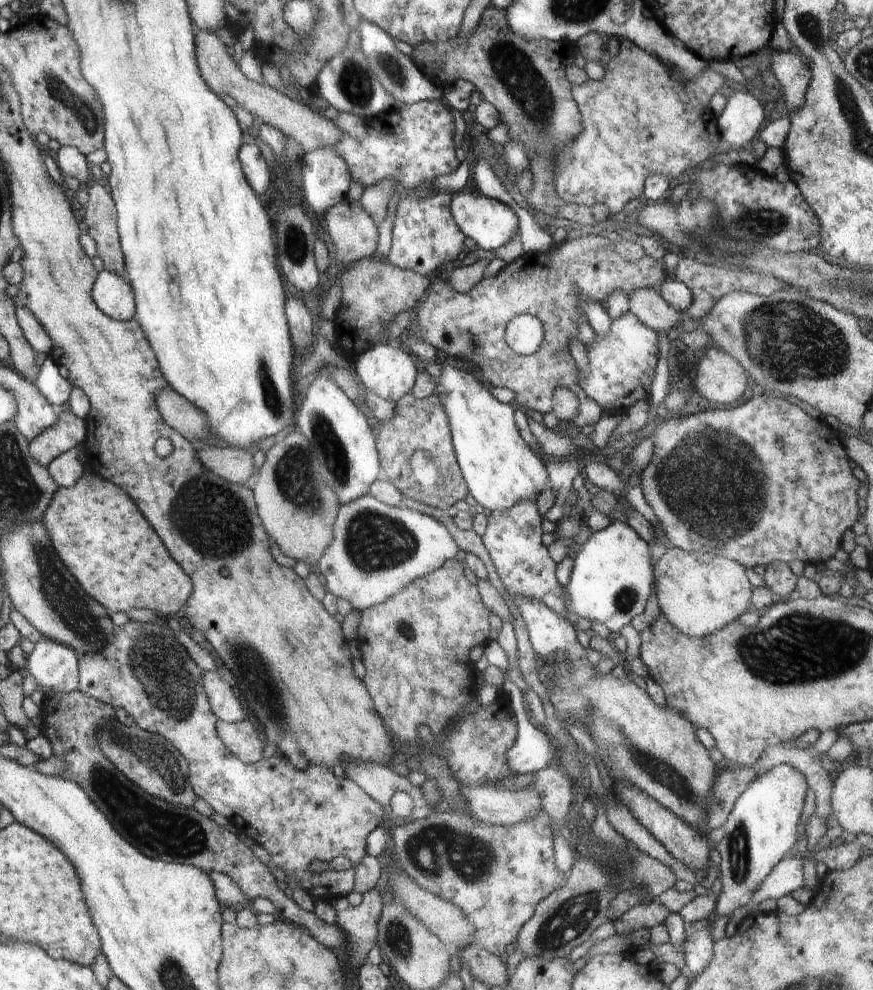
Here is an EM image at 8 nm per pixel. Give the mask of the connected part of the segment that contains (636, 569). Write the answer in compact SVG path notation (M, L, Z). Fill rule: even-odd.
M612 521L605 529L595 532L584 543L576 558L568 582L568 610L570 614L586 625L598 622L610 632L618 632L632 622L637 614L642 614L652 590L656 589L656 574L652 564L652 552L648 542L630 525L621 521Z

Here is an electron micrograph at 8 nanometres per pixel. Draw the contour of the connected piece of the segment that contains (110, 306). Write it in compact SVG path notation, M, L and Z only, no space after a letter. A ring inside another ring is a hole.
M100 271L95 282L95 303L112 320L127 321L135 318L135 291L131 283L119 273Z

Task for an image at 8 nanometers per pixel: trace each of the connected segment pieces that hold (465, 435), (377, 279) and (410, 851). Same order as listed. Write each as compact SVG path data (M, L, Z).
M443 366L442 374L436 379L436 383L438 386L435 394L444 404L444 412L448 416L457 462L462 469L468 493L477 504L485 508L488 513L494 510L506 512L524 500L536 502L540 492L549 488L548 472L542 464L539 453L534 452L519 433L514 418L515 405L496 400L480 380L476 380L470 372L460 368Z
M383 255L366 256L343 269L340 283L342 302L333 319L335 347L343 353L346 360L353 363L356 356L360 356L364 350L382 342L390 323L398 314L417 308L432 285L433 277L426 278L413 270L393 265Z
M540 808L540 812L538 812L534 818L526 820L526 822L520 822L520 824L514 824L514 826L510 826L510 828L502 828L502 826L482 823L468 815L449 812L434 812L434 814L430 814L430 816L424 818L424 820L414 820L414 822L408 822L408 824L402 824L402 826L391 828L391 834L394 857L406 874L408 874L410 878L413 878L420 888L431 892L434 896L442 898L442 900L452 902L454 906L460 908L460 910L464 912L464 916L466 916L466 918L472 922L472 926L476 928L476 934L472 936L472 943L480 944L486 950L489 950L492 954L499 957L507 952L507 946L509 944L515 943L520 928L532 918L532 915L536 910L536 905L540 904L540 902L542 902L546 896L552 894L554 890L562 888L568 875L568 873L558 870L556 866L554 859L554 833L552 826L550 825L550 816L546 814L544 808Z

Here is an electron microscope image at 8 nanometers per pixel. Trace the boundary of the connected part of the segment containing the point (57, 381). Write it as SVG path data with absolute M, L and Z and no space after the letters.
M48 354L46 360L40 366L40 372L33 380L34 386L40 390L40 394L46 397L51 404L58 409L70 396L72 384L58 373L59 365Z

